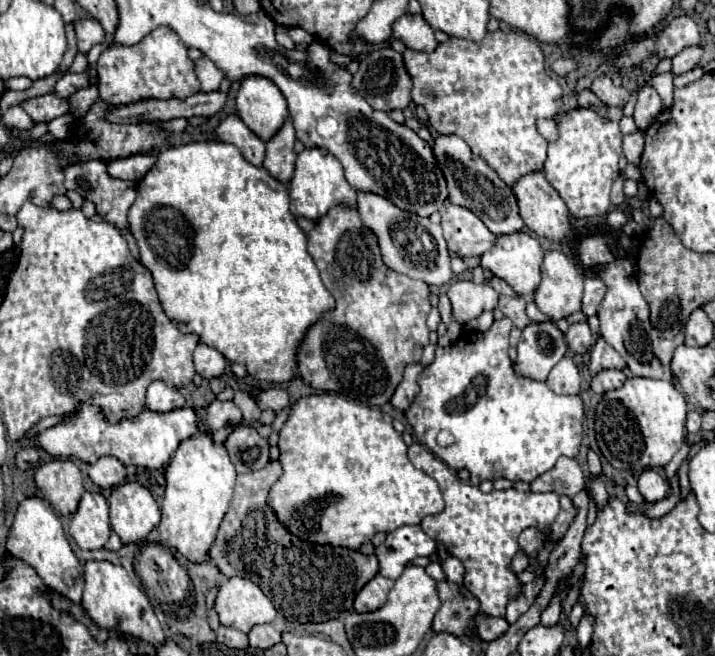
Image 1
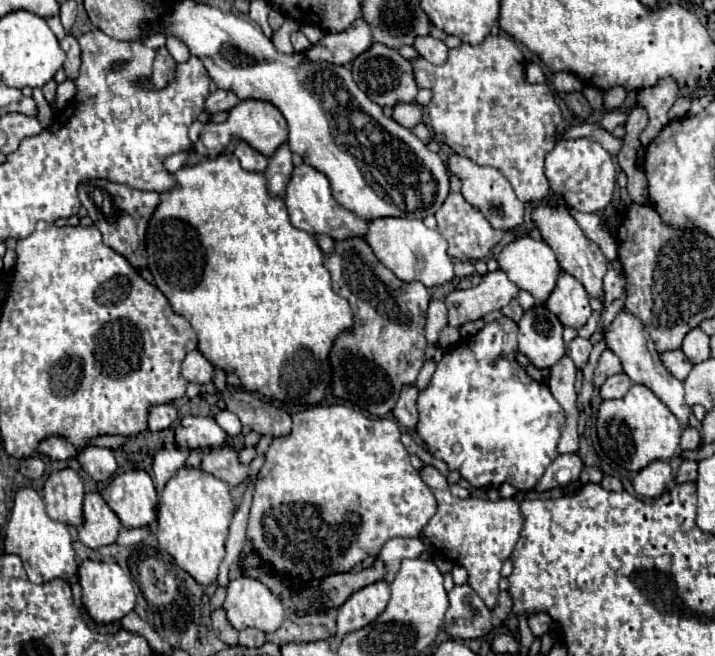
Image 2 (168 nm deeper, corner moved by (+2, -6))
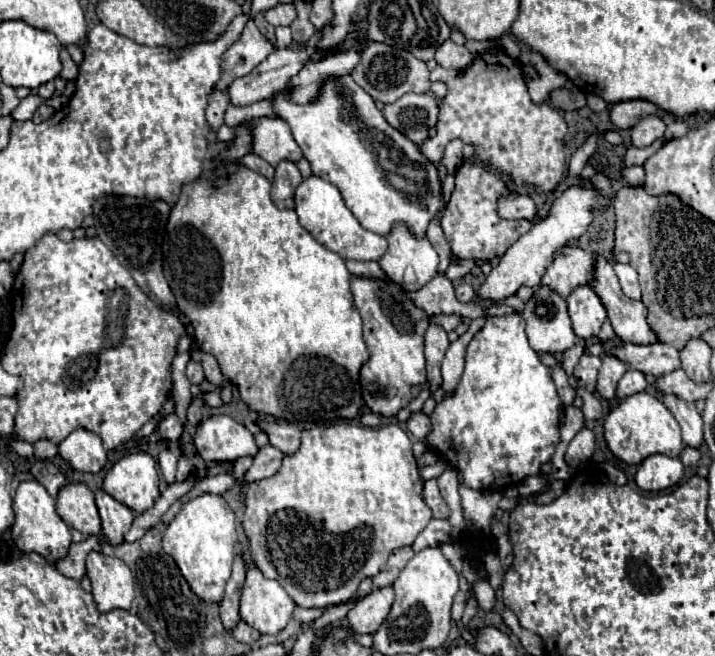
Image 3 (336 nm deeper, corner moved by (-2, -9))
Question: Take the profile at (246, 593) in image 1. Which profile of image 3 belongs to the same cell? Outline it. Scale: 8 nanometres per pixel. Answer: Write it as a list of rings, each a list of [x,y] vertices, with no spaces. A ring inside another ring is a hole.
[[[256,566],[246,572],[240,596],[240,618],[248,626],[260,634],[278,634],[290,622],[294,608],[294,600],[276,580],[264,578]]]

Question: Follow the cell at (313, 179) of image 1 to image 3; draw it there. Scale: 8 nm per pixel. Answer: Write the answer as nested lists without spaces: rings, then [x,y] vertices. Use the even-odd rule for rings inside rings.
[[[310,176],[304,178],[302,184],[296,188],[294,194],[294,210],[298,214],[300,224],[328,250],[340,254],[348,260],[380,260],[382,252],[386,252],[386,238],[380,234],[374,234],[370,230],[364,230],[358,220],[352,216],[352,212],[346,208],[340,192],[330,182]]]

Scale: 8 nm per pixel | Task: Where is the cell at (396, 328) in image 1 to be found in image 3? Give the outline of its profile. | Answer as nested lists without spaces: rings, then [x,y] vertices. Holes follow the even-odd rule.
[[[350,278],[350,290],[354,304],[364,322],[364,342],[370,358],[360,368],[360,388],[364,404],[374,414],[396,416],[406,408],[422,390],[426,382],[424,360],[424,332],[430,324],[430,316],[422,312],[406,294],[406,290],[390,278]]]

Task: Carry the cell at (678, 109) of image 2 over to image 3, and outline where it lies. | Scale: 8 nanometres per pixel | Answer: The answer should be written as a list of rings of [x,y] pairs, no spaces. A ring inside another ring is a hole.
[[[657,115],[644,116],[634,128],[632,128],[632,146],[646,148],[656,138],[662,138],[666,132],[664,120]]]

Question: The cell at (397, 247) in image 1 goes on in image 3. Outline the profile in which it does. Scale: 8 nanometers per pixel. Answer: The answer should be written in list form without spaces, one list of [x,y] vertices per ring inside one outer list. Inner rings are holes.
[[[396,222],[392,232],[386,236],[388,242],[388,250],[386,254],[380,258],[380,268],[386,272],[386,276],[394,282],[398,282],[404,290],[416,292],[422,286],[426,286],[436,274],[438,274],[438,254],[434,250],[434,246],[430,244],[430,240],[426,236],[416,236],[406,224]]]

